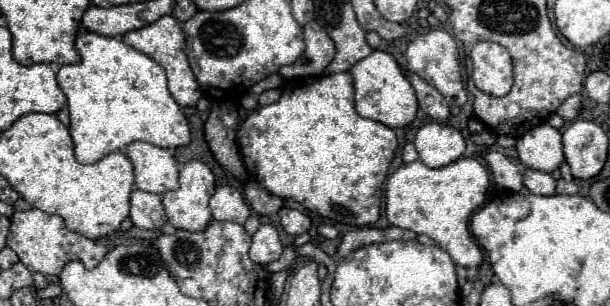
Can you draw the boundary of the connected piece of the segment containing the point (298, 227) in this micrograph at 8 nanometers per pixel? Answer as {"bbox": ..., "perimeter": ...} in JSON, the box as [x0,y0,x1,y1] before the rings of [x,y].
{"bbox":[279,207,311,235],"perimeter":[[[283,207],[279,211],[279,217],[281,217],[281,227],[287,235],[301,235],[305,231],[309,231],[311,227],[311,221],[305,213],[297,211],[297,209],[289,209],[289,207]]]}

